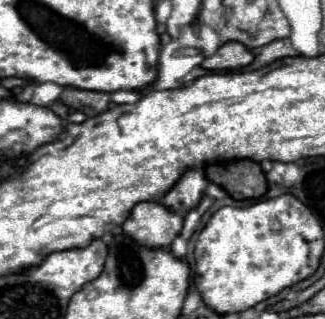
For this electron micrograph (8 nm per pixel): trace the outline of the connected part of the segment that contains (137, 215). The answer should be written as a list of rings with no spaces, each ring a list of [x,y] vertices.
[[[158,202],[136,204],[122,224],[124,236],[128,236],[140,248],[170,250],[172,240],[182,230],[182,216],[170,212]]]

